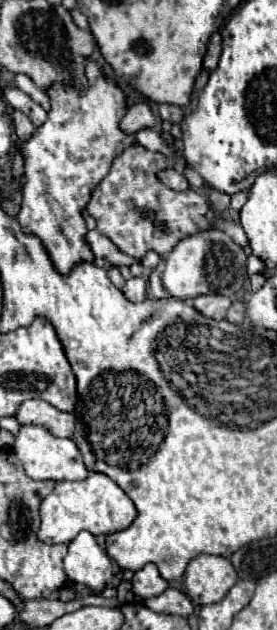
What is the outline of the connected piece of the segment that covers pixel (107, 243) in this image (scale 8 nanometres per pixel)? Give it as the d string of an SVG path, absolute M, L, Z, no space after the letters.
M89 230L85 234L85 242L91 248L91 252L95 254L95 258L107 258L115 266L131 266L135 262L135 258L123 254L109 238L101 236L97 230Z

